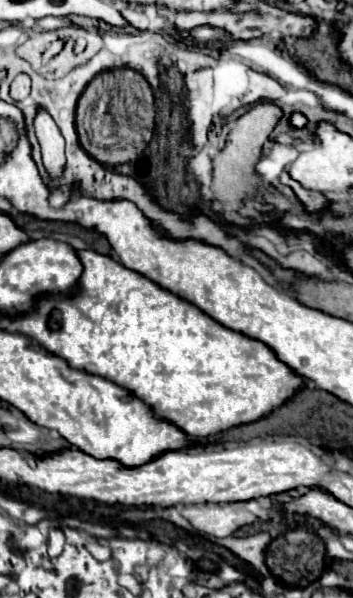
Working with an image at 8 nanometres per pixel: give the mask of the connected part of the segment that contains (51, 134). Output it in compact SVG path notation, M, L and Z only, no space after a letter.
M44 111L38 113L34 125L36 125L38 141L42 145L42 161L48 169L48 173L52 177L56 177L62 171L64 161L66 161L66 157L64 157L64 139L62 139L56 123L52 121L52 117Z

